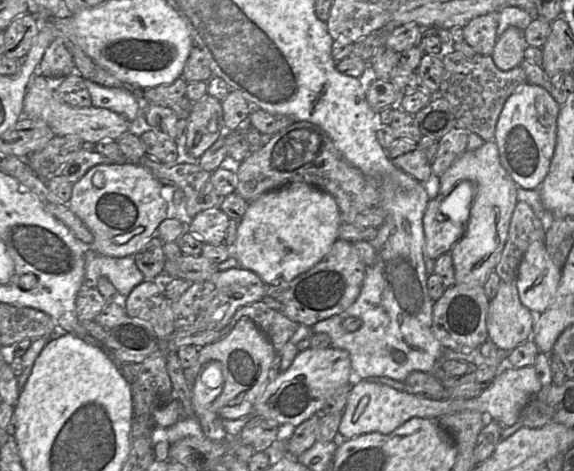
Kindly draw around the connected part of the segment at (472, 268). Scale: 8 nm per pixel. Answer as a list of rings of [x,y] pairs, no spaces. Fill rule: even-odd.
[[[494,141],[484,142],[474,151],[465,151],[456,161],[438,178],[438,195],[449,195],[458,184],[469,181],[474,184],[474,195],[469,207],[469,214],[464,226],[463,235],[450,250],[456,284],[470,286],[484,286],[488,275],[495,270],[501,252],[504,248],[511,216],[517,203],[517,188],[512,178],[500,163],[497,145]]]

